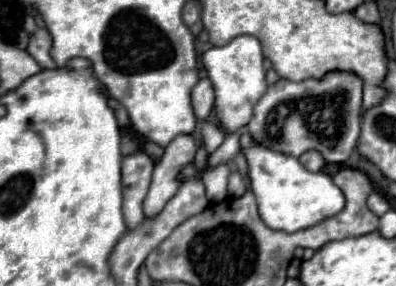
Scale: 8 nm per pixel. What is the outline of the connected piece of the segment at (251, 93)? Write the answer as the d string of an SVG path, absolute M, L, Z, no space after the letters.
M237 36L229 44L213 46L203 54L203 64L215 88L215 114L221 122L221 128L229 134L233 134L233 130L241 130L241 126L249 122L253 116L253 106L269 88L263 60L261 42L253 36Z

